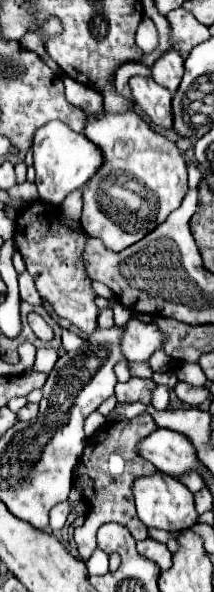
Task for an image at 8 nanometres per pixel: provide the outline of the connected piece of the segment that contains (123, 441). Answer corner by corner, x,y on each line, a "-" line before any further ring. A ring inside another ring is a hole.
143,412
143,414
139,414
131,420
109,424
97,436
93,436
91,442
87,444
87,448
81,456
81,462
75,468
75,486
83,494
93,492
93,498
87,498
89,500
89,512
85,516
85,524
75,530
75,542
77,542
77,548
79,548
81,560
89,560
91,552
95,550
95,534
107,522
117,522
117,524
129,528
129,532
135,540
149,538
147,526
143,526
143,522
139,522
139,518
137,518
131,486
133,486
135,478
153,474
157,470
153,464
149,464
147,460
143,460
135,452
137,442
141,438
145,438
147,434
151,434
155,428
157,428
157,424
151,418
151,414

